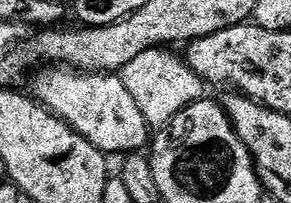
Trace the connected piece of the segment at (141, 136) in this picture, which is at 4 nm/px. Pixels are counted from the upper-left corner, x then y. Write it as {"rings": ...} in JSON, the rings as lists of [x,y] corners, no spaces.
{"rings":[[[53,67],[50,70],[50,73],[43,74],[37,81],[36,100],[56,117],[62,117],[72,129],[79,131],[79,135],[83,135],[83,139],[90,141],[100,153],[128,155],[144,150],[150,144],[151,126],[147,123],[143,111],[139,111],[135,99],[131,99],[131,91],[127,91],[120,76],[100,71],[78,73],[68,67]]]}

